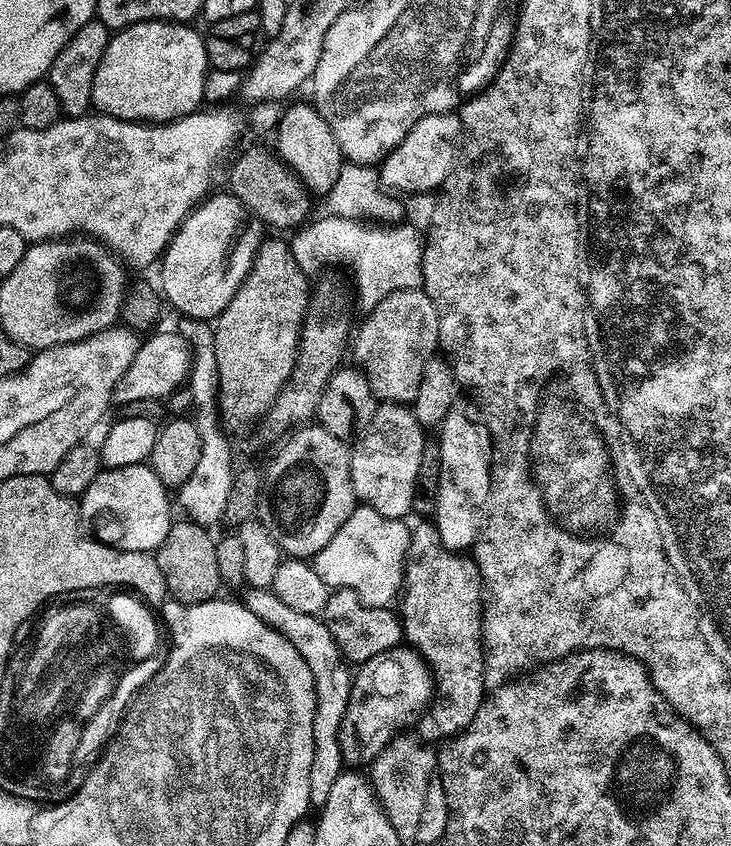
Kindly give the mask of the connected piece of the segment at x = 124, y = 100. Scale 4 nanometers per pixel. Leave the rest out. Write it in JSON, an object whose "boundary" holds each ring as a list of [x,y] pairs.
{"boundary":[[[147,20],[138,22],[134,26],[126,26],[113,31],[108,37],[106,54],[102,54],[102,62],[98,62],[98,70],[94,74],[94,86],[92,87],[92,108],[97,113],[113,116],[119,120],[130,120],[133,122],[151,122],[154,124],[166,124],[169,120],[180,120],[183,116],[188,116],[191,112],[197,111],[203,101],[203,84],[206,82],[207,74],[210,69],[204,36],[196,33],[192,29],[193,25],[188,22],[177,22],[174,20]]]}

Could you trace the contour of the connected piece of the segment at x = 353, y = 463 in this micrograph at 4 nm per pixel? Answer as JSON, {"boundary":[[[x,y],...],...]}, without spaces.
{"boundary":[[[391,402],[377,407],[370,426],[360,433],[350,448],[350,478],[356,499],[363,507],[378,510],[378,514],[395,520],[412,512],[418,466],[422,466],[426,443],[424,436],[425,429],[414,418],[411,407]]]}

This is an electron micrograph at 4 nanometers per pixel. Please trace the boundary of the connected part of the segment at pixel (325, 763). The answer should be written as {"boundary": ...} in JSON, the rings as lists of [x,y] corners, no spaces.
{"boundary":[[[249,588],[244,590],[242,602],[251,613],[257,614],[272,628],[279,628],[284,637],[298,650],[310,668],[315,684],[315,714],[314,714],[314,759],[310,768],[310,806],[321,808],[330,796],[331,787],[344,771],[344,759],[341,754],[340,728],[345,717],[346,705],[352,689],[353,673],[342,670],[344,660],[339,646],[327,626],[317,615],[302,614],[286,606],[271,589]]]}

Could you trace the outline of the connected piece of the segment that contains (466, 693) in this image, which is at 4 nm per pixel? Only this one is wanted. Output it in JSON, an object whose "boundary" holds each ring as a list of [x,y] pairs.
{"boundary":[[[420,522],[417,528],[413,527],[411,529],[408,538],[408,556],[404,560],[404,587],[402,589],[402,601],[404,600],[404,612],[402,611],[403,639],[424,657],[424,661],[432,669],[432,678],[435,684],[434,699],[430,705],[430,720],[432,716],[433,726],[444,735],[444,738],[451,738],[457,732],[466,731],[470,726],[470,722],[474,722],[474,714],[478,714],[480,705],[486,699],[486,689],[484,687],[484,646],[482,643],[484,638],[485,599],[484,580],[480,577],[480,571],[478,570],[476,561],[471,555],[454,552],[451,548],[447,548],[438,534],[435,523]]]}

